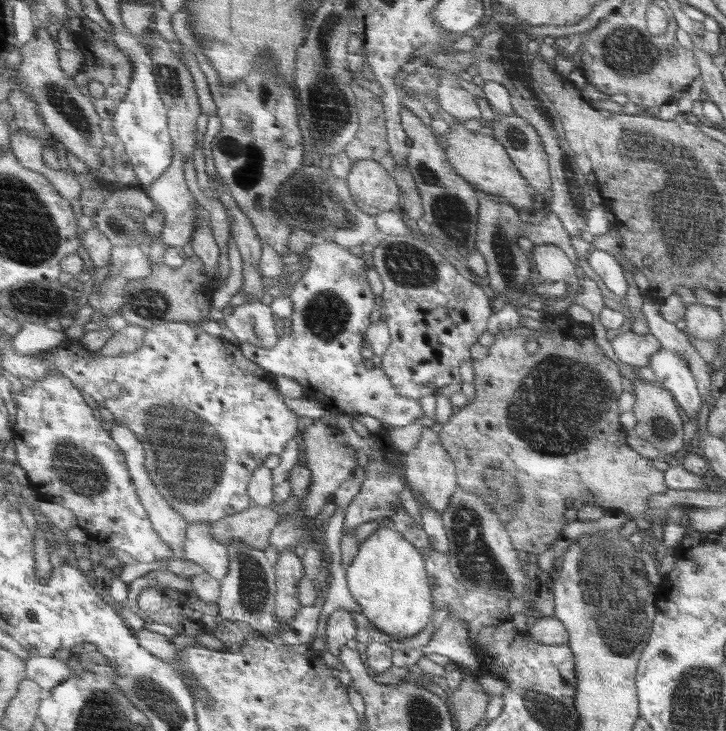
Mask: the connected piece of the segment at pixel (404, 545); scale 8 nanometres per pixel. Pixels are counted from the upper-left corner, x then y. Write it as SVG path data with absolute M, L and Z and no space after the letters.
M381 527L374 530L365 542L359 543L356 556L344 575L352 598L373 627L405 640L418 634L432 614L427 570L424 570L424 562L416 549L398 531Z

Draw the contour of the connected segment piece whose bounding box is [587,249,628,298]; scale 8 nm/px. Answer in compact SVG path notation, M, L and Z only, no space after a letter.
M596 249L588 256L587 261L611 292L618 298L626 298L628 283L626 283L621 264L613 256L608 252Z

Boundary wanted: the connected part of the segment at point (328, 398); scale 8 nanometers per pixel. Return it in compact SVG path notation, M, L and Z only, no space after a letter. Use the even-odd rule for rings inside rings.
M316 238L302 255L308 266L308 270L296 277L287 296L293 304L293 312L290 317L292 326L278 339L278 342L270 348L254 346L248 342L240 344L241 350L248 359L252 359L264 370L268 370L273 376L286 376L300 384L302 388L309 386L314 390L316 400L323 406L334 412L344 412L356 416L358 414L369 414L385 424L403 427L416 422L424 416L417 399L399 395L393 382L382 372L381 368L366 368L362 364L360 346L364 340L370 320L368 316L372 313L376 303L374 294L370 292L370 286L366 282L366 264L362 258L350 254L348 248L339 246L334 242L327 242ZM372 370L378 370L378 374L370 374Z

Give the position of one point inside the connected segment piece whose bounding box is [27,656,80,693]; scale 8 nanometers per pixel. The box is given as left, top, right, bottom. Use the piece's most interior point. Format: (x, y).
(49, 672)

